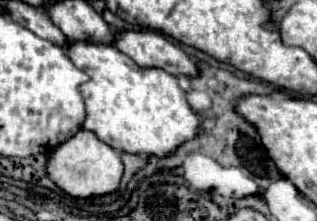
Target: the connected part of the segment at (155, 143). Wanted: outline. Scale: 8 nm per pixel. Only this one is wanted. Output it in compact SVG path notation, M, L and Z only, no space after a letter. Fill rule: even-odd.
M72 42L70 60L84 70L90 80L82 84L86 104L84 128L92 130L102 142L118 152L172 156L176 148L200 134L202 122L186 100L186 90L178 78L160 68L140 68L130 56L110 44Z

